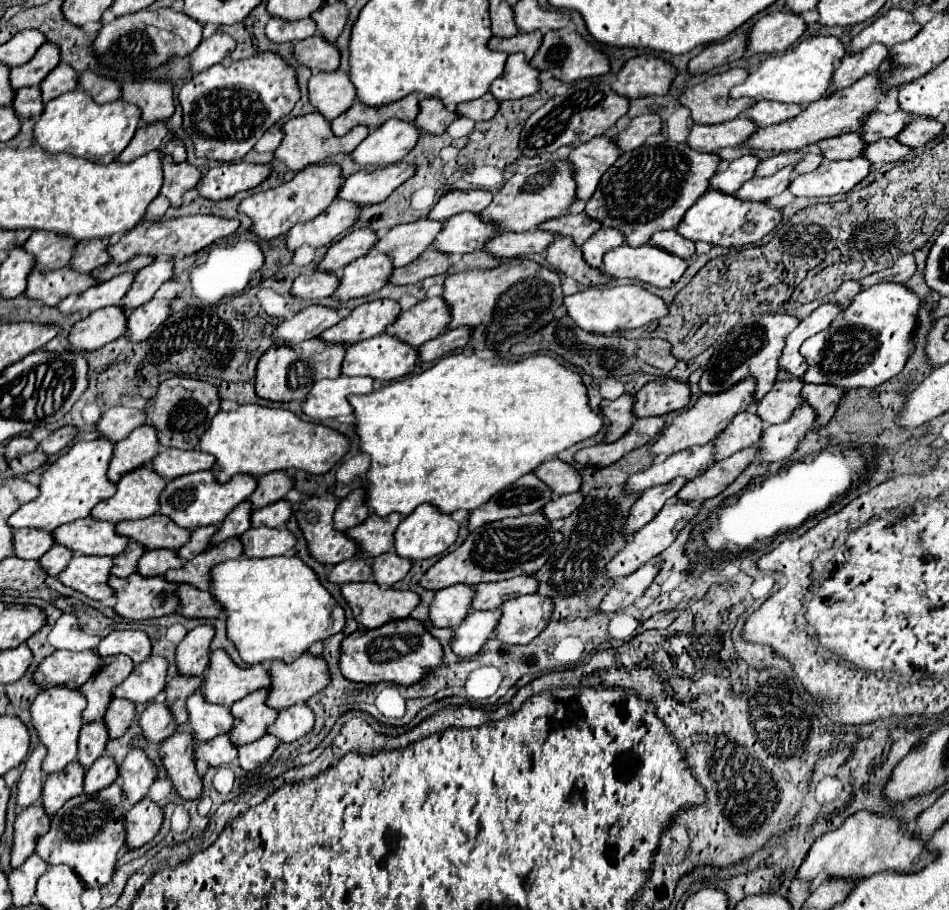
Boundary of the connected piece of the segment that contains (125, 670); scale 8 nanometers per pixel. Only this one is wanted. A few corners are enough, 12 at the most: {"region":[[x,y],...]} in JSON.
{"region":[[128,655],[106,657],[82,685],[84,721],[106,715],[114,689],[132,673]]}

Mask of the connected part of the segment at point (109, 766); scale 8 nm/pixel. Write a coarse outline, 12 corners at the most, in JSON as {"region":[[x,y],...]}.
{"region":[[102,755],[88,769],[84,791],[100,791],[118,779],[118,763]]}

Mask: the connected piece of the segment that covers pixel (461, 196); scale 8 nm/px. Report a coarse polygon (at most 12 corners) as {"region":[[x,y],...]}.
{"region":[[486,189],[448,191],[428,213],[446,221],[456,213],[480,213],[492,201]]}

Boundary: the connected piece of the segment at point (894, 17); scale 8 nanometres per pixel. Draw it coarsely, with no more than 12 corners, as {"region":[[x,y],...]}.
{"region":[[890,9],[850,45],[892,47],[912,39],[922,25],[910,11]]}

